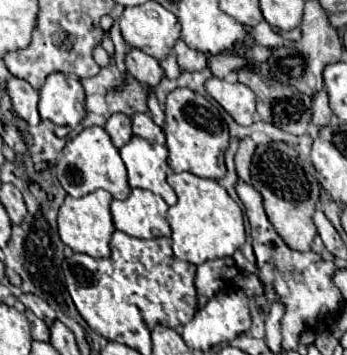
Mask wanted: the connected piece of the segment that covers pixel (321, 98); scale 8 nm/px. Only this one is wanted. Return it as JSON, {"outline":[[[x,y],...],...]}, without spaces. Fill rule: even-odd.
{"outline":[[[319,91],[315,95],[315,101],[313,101],[313,119],[311,123],[313,125],[327,125],[329,119],[331,119],[331,109],[329,109],[329,101],[327,101],[327,93],[325,91]]]}

